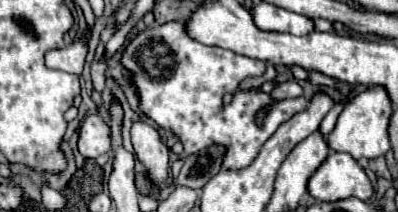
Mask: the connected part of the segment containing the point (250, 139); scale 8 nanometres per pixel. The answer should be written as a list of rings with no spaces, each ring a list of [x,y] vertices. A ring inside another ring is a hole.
[[[167,22],[161,26],[153,26],[147,28],[145,32],[137,34],[135,40],[131,40],[131,44],[125,48],[123,54],[123,64],[133,72],[133,82],[139,90],[141,96],[141,110],[157,124],[163,126],[165,130],[171,130],[175,136],[179,136],[179,140],[185,146],[185,154],[195,154],[211,144],[223,144],[227,148],[225,160],[223,160],[223,168],[231,170],[231,168],[243,168],[249,166],[255,156],[259,154],[261,146],[271,138],[271,134],[283,124],[287,122],[287,118],[291,118],[291,114],[297,114],[301,110],[307,108],[307,98],[299,96],[293,100],[283,100],[283,102],[271,102],[269,94],[257,92],[257,90],[239,90],[239,82],[247,76],[261,76],[265,72],[265,62],[259,62],[255,58],[247,58],[241,54],[235,54],[231,50],[223,50],[217,46],[205,46],[201,42],[195,42],[193,38],[187,38],[187,32],[183,30],[183,22]],[[231,92],[233,100],[231,104],[223,106],[223,94]],[[263,106],[271,106],[263,126],[255,126],[255,114],[263,108]]]

